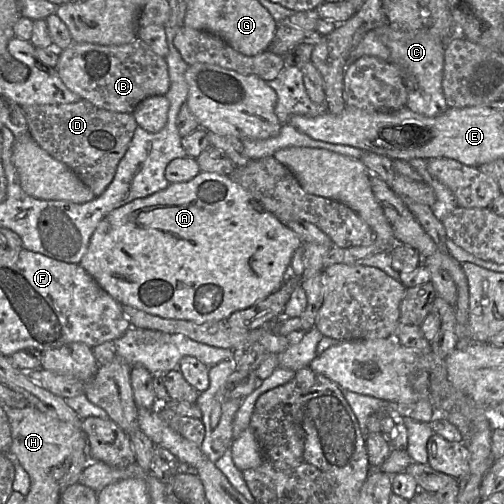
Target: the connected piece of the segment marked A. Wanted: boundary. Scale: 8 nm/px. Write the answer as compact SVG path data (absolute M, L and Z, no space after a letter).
M201 171L191 180L170 183L165 189L134 199L109 212L95 228L87 251L79 264L103 290L122 305L132 306L164 318L203 323L226 320L235 311L248 308L276 291L288 275L292 257L302 243L300 237L292 229L263 208L263 205L248 190L229 175Z

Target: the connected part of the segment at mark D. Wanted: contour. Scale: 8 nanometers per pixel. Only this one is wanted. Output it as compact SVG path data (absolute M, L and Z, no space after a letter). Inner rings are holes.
M87 100L23 107L28 132L53 158L67 165L98 196L112 182L138 127L132 113L99 108Z

